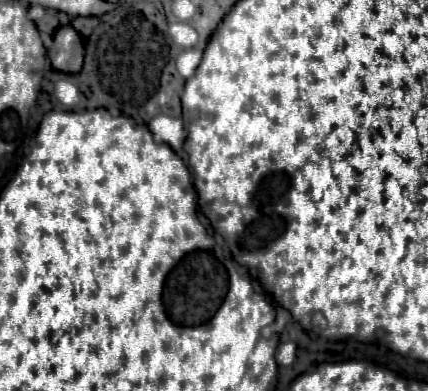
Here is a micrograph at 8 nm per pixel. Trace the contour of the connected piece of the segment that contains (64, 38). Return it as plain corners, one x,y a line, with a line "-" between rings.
69,25
59,27
53,35
53,45
47,51
47,55
55,71
71,73
71,75
79,73
83,65
83,55
85,55
79,33

